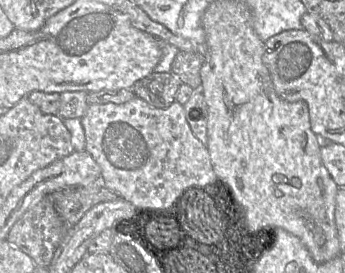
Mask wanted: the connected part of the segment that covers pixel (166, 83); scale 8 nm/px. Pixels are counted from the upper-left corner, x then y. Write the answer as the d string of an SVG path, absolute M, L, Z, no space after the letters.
M153 71L147 77L134 83L132 90L136 97L146 101L150 106L166 109L175 100L181 84L180 79L170 72Z

